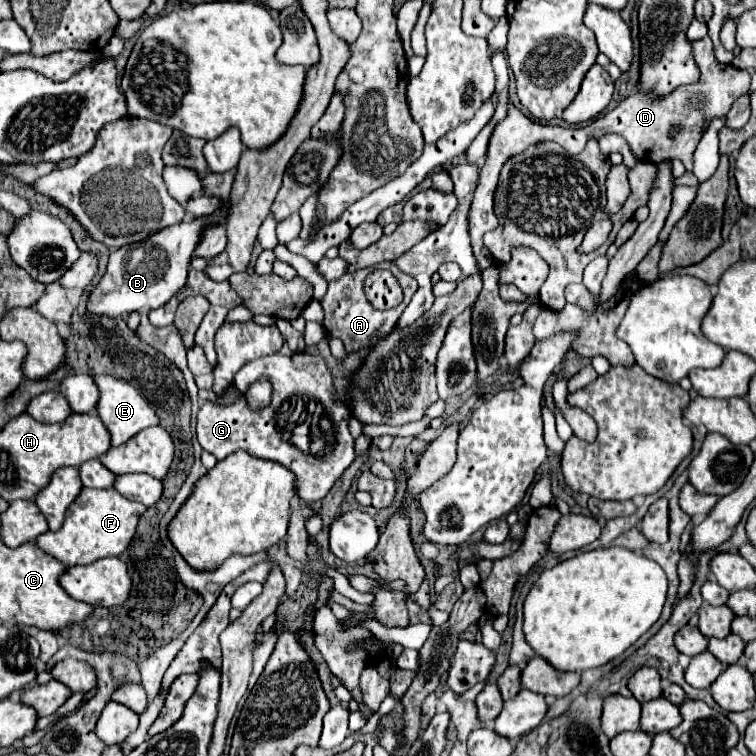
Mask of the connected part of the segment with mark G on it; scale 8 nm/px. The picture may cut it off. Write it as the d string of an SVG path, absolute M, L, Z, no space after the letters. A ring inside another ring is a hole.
M311 352L263 356L245 364L231 386L239 392L231 404L215 406L207 400L197 414L197 438L203 450L215 454L217 460L225 460L241 448L257 458L279 462L297 476L297 496L301 500L311 504L325 498L355 460L355 438L349 432L351 412L337 400L333 376L325 360ZM257 378L269 378L273 386L271 404L261 408L261 412L253 412L247 404L247 388ZM301 420L315 420L319 430L319 434L311 434L309 426L305 448L295 444L295 428L301 426Z

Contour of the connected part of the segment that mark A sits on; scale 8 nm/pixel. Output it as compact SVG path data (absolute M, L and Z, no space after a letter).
M385 262L385 264L381 264L381 268L397 274L397 280L399 280L399 284L401 284L401 288L405 292L405 300L403 300L403 304L397 306L397 310L377 310L377 308L373 308L369 304L369 300L365 298L365 292L363 292L363 282L365 282L369 270L349 272L345 276L341 276L339 280L329 282L327 294L321 298L321 306L325 310L325 330L327 330L329 336L339 338L345 344L347 352L357 352L361 348L373 348L383 336L387 336L395 328L403 308L409 304L411 296L417 290L417 282L411 276L403 274L393 262Z

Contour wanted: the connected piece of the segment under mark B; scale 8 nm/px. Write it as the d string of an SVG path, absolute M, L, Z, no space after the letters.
M227 204L219 212L207 218L163 228L161 232L143 240L141 244L129 244L113 250L107 264L107 272L93 292L93 304L87 302L89 312L107 314L115 318L115 316L127 316L141 308L151 310L163 306L171 296L175 296L185 286L189 262L193 258L193 250L199 244L201 232L205 230L207 224L213 222L217 224L225 212L227 212Z

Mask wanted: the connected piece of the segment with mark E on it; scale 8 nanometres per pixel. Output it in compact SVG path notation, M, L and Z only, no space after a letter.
M95 376L95 384L99 386L99 392L101 392L101 400L97 404L97 414L101 416L101 420L105 422L107 430L111 432L111 444L113 446L125 444L127 440L137 436L137 432L141 432L141 430L145 430L149 426L157 426L159 424L159 418L157 418L155 410L125 380L117 380L113 376Z

